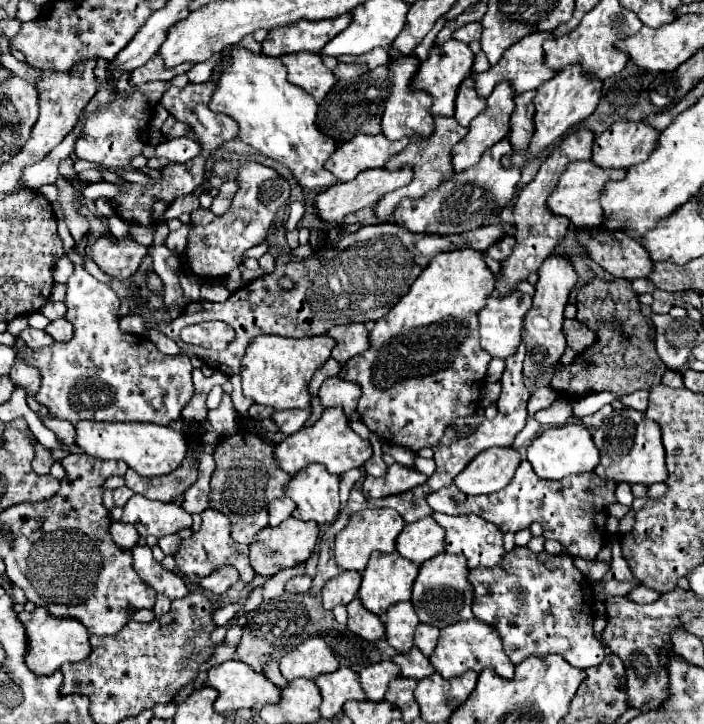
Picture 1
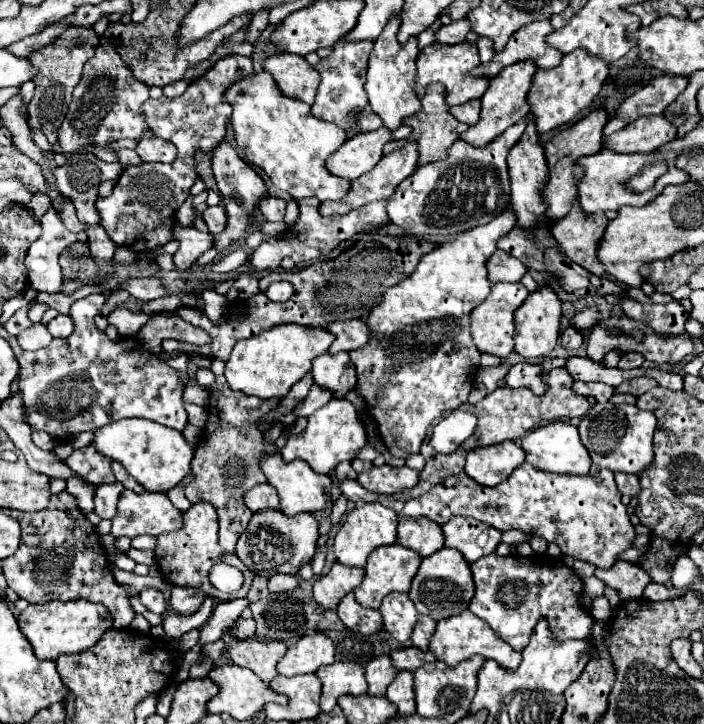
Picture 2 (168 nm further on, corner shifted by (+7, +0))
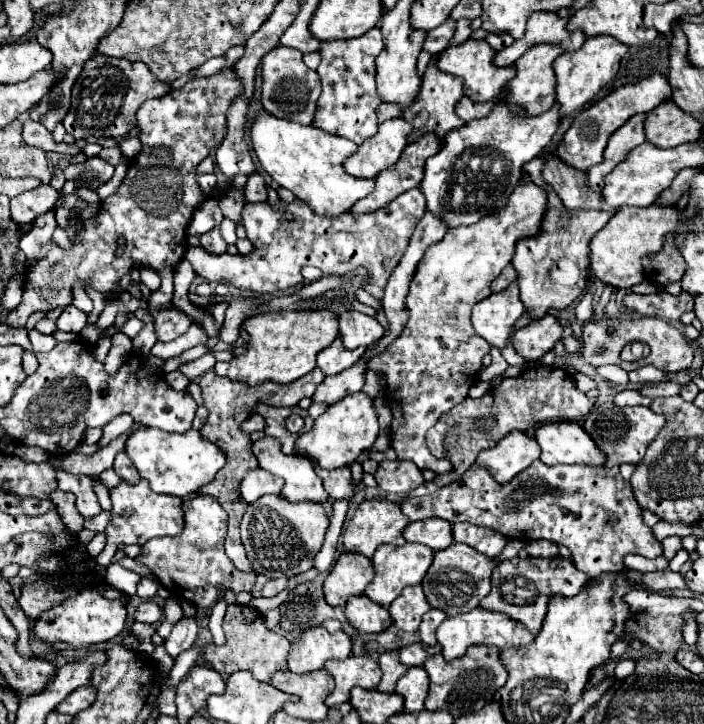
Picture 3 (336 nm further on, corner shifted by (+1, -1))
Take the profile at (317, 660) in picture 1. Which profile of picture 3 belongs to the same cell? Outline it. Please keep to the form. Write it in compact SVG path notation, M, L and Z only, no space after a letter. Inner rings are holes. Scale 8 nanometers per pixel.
M311 626L303 630L289 650L289 670L297 674L307 674L321 670L331 658L345 658L351 654L351 638L339 630L329 634L323 626Z

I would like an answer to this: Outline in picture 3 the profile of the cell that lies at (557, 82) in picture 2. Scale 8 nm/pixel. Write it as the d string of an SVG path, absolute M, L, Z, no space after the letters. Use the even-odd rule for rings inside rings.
M593 36L593 38L587 38L579 50L563 52L553 64L555 76L557 76L557 102L561 104L561 116L571 116L573 112L589 104L597 96L597 92L615 78L621 58L627 50L629 48L617 42L615 38Z

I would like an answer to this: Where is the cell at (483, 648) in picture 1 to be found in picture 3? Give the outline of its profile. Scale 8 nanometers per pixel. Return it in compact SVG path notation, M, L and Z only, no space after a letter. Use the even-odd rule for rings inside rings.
M477 606L475 610L455 616L455 618L447 618L439 628L437 628L437 642L443 648L443 656L447 660L459 658L465 654L467 646L471 644L489 644L489 646L527 646L533 642L533 634L529 634L521 624L517 624L517 620L507 618L501 612L493 612L493 610L485 610L481 606Z

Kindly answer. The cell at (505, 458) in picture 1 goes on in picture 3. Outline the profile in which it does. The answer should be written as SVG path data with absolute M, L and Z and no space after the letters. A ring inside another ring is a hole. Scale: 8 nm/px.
M515 430L515 434L507 434L505 438L501 438L495 448L483 450L477 456L477 464L487 468L497 482L505 484L521 470L531 466L539 458L539 454L541 448L537 446L537 440Z

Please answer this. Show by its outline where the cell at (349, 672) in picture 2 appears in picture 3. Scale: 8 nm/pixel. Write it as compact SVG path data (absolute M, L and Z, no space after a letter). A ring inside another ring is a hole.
M347 656L343 660L329 660L325 662L325 670L335 678L335 690L327 696L327 706L347 702L353 686L373 690L381 680L379 664L367 656Z

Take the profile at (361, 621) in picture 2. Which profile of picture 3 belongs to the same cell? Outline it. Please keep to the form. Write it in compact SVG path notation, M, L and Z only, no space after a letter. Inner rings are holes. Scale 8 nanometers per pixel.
M365 594L349 598L345 604L345 614L351 626L359 632L377 634L377 632L387 630L393 624L389 610L383 606L377 606L377 602L373 602Z

